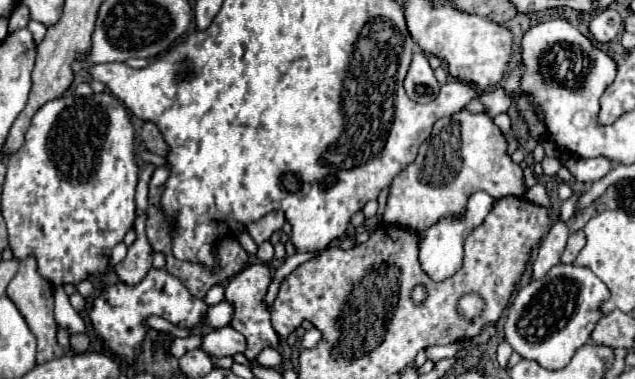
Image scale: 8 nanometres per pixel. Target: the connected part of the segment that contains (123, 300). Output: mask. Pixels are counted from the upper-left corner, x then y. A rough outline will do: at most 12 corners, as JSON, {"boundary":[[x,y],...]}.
{"boundary":[[150,269],[136,287],[118,283],[92,301],[98,337],[132,361],[160,315],[202,325],[208,305],[176,277]]}

